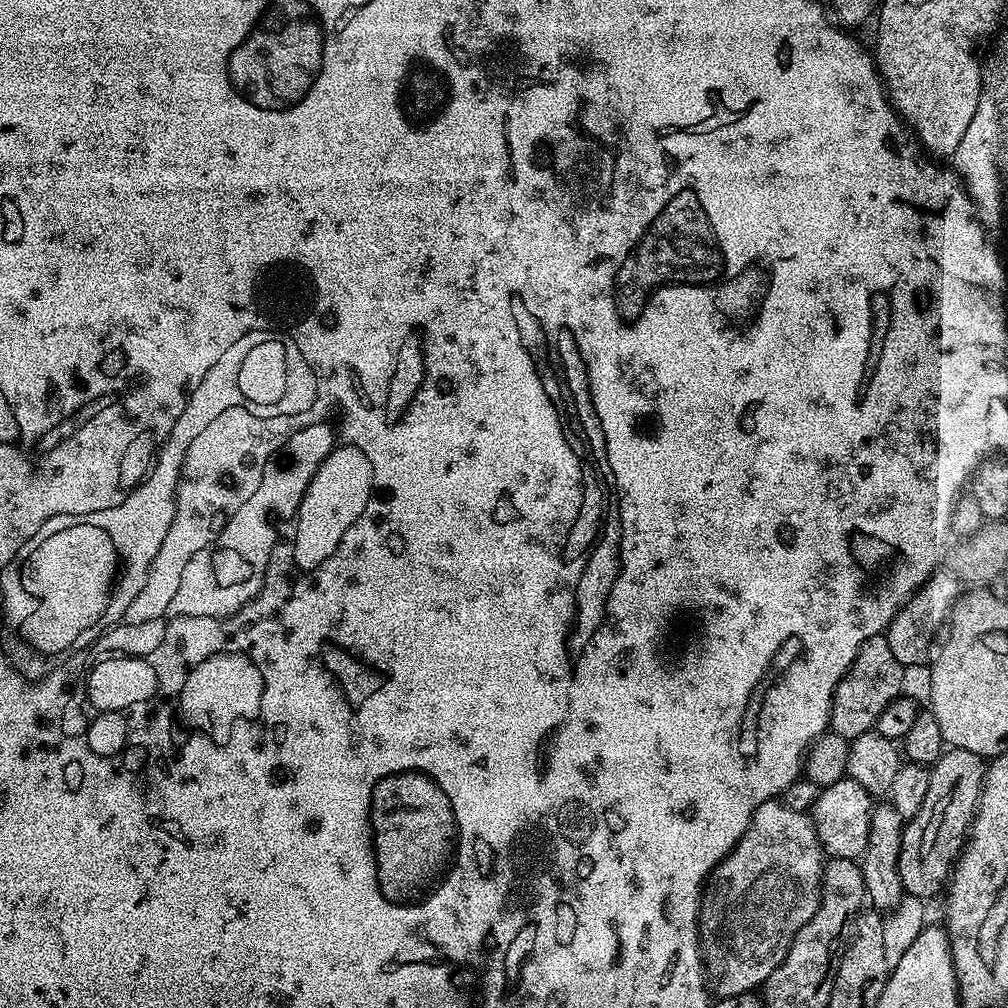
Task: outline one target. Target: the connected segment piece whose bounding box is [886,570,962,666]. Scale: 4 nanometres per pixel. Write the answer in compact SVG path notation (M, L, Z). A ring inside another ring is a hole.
M937 570L911 598L901 605L886 629L888 645L894 653L894 658L898 658L900 665L920 664L924 659L925 661L929 659L928 647L931 646L936 631L943 624L945 627L946 621L951 617L952 608L961 594L961 581L947 570Z

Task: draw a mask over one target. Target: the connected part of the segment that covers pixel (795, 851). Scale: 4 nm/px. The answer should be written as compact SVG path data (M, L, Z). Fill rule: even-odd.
M767 800L765 804L756 808L746 834L742 834L742 838L736 843L735 850L712 873L710 883L707 885L706 891L702 896L702 911L698 916L700 951L703 959L706 961L706 972L710 977L711 991L720 998L737 996L743 992L752 992L759 989L763 985L764 980L770 978L770 974L774 974L776 967L784 961L788 953L788 948L792 944L792 939L798 934L798 930L802 930L802 926L806 926L806 922L810 922L810 918L814 918L814 914L820 905L820 890L822 887L822 873L826 863L826 853L820 844L815 823L811 815L804 813L803 816L802 813L795 812L794 809L787 808L786 805L780 803L784 802Z

